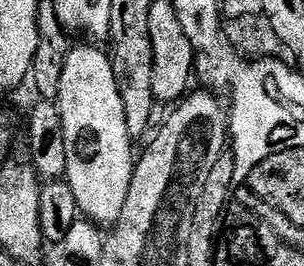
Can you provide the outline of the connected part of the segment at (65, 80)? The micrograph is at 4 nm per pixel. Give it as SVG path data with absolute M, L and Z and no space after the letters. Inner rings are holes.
M96 46L84 47L88 48L73 47L65 57L54 103L62 118L62 138L66 138L64 176L70 190L74 190L74 202L79 215L101 229L108 230L116 225L118 218L122 218L122 206L126 206L126 194L130 194L132 172L136 169L136 160L132 156L134 140L126 130L126 112L122 110L122 96L118 94L109 53L99 52Z

